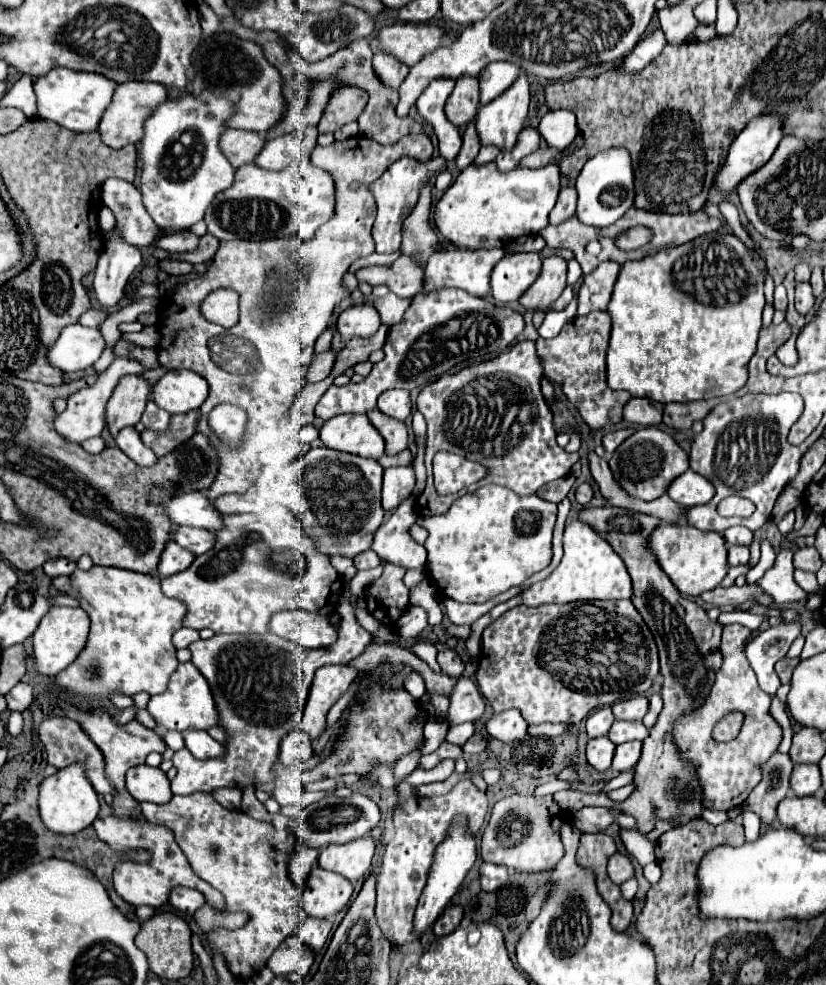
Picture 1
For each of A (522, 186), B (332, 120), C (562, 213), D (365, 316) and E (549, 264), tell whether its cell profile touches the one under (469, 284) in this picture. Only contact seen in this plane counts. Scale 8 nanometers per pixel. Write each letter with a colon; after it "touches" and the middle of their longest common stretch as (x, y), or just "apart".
A: touches (477, 248)
B: apart
C: apart
D: apart
E: apart

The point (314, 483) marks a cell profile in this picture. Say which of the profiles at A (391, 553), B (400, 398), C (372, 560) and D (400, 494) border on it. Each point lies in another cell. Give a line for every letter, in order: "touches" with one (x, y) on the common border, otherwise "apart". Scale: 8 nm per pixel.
A: touches (375, 531)
B: apart
C: touches (361, 552)
D: touches (380, 492)

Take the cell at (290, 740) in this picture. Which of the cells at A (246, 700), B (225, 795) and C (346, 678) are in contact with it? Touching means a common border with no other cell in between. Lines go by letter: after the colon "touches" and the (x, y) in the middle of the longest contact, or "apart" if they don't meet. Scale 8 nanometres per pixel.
A: touches (281, 741)
B: apart
C: touches (306, 733)

